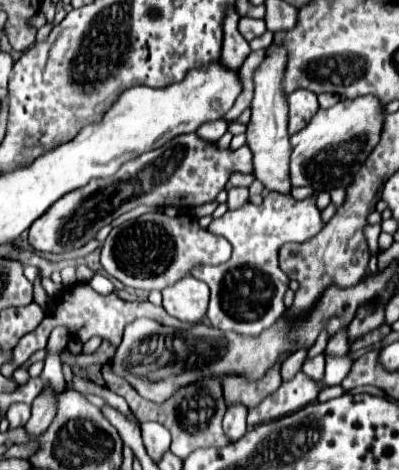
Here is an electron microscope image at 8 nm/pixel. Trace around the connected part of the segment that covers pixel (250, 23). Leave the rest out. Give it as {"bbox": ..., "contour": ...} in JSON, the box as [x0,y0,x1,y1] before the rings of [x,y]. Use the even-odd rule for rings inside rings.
{"bbox":[239,16,267,40],"contour":[[[249,16],[239,20],[239,28],[241,28],[241,34],[243,34],[245,40],[253,40],[267,30],[265,20],[255,20],[255,18],[249,18]]]}

